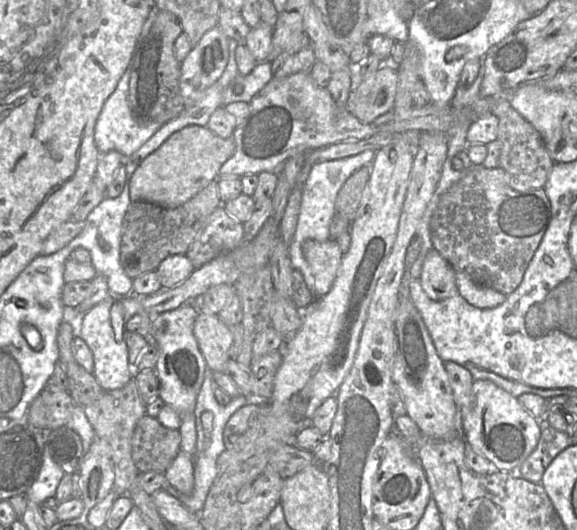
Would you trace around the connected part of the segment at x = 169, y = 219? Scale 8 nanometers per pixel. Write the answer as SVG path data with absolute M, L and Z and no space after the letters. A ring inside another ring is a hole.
M217 182L211 183L176 208L166 208L143 200L131 202L123 218L120 246L121 264L127 275L132 279L137 278L156 271L169 256L185 255L208 225L211 214L222 205Z

